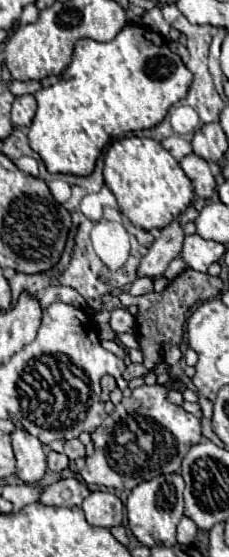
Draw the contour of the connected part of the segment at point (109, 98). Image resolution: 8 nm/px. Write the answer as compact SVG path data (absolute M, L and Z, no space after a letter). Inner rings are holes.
M133 23L125 25L117 37L107 43L79 39L73 49L71 65L63 71L61 79L55 85L35 93L39 107L27 133L29 145L41 155L49 173L89 175L105 143L109 143L113 137L119 137L119 133L149 129L161 123L169 107L187 95L189 85L191 71L185 67L181 57L169 49L165 37L149 27Z

